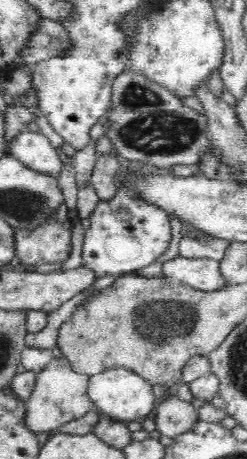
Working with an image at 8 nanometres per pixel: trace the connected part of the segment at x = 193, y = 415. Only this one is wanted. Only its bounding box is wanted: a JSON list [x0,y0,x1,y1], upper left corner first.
[155,396,200,438]

